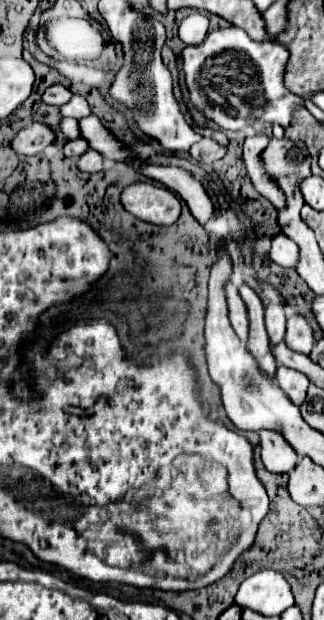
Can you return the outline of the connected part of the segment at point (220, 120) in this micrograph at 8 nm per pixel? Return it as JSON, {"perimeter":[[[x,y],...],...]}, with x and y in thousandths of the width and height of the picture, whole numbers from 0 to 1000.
{"perimeter":[[[728,42],[660,48],[630,68],[568,74],[556,84],[586,165],[605,168],[630,190],[667,197],[691,210],[741,210],[790,194],[889,206],[901,174],[914,168],[938,171],[938,161],[870,135],[889,90],[895,84],[870,71],[790,68]]]}

